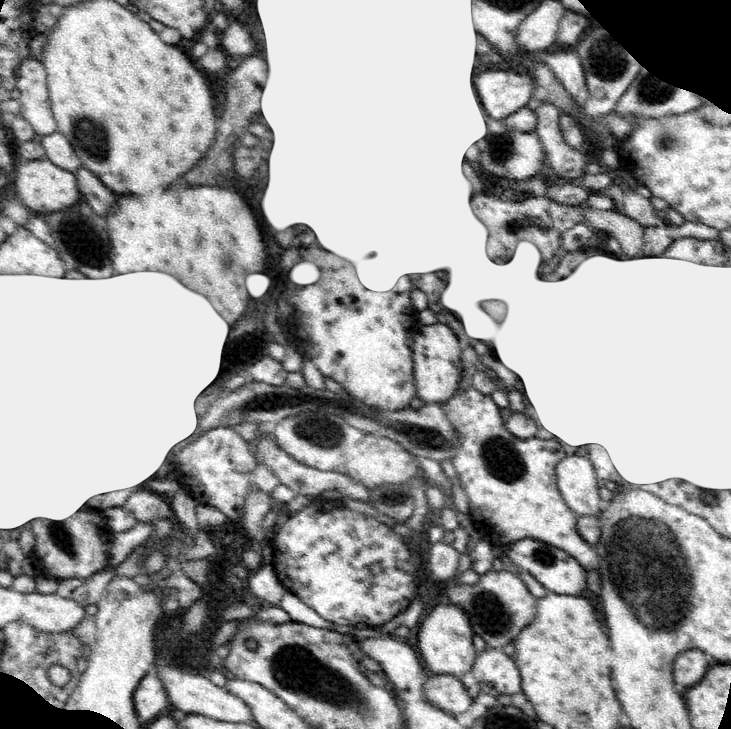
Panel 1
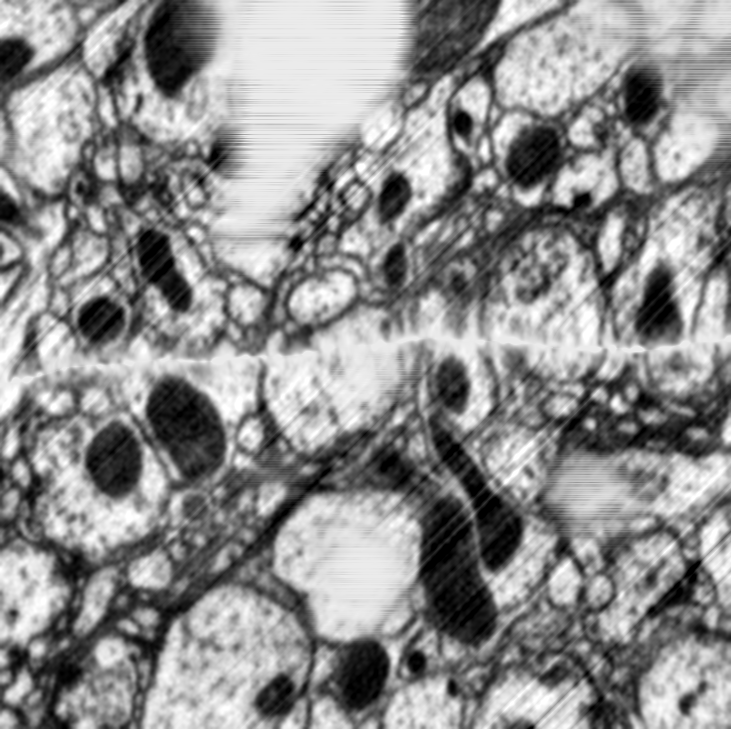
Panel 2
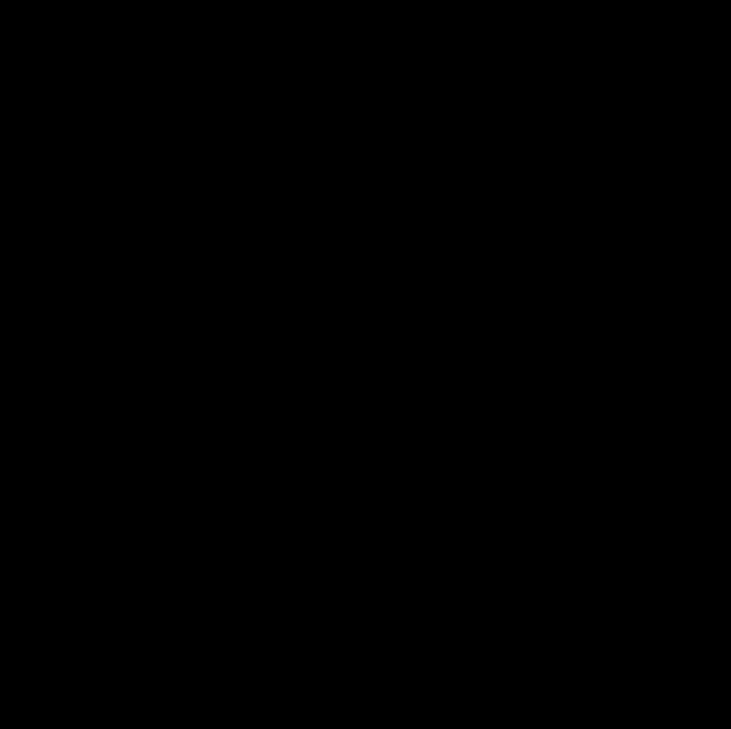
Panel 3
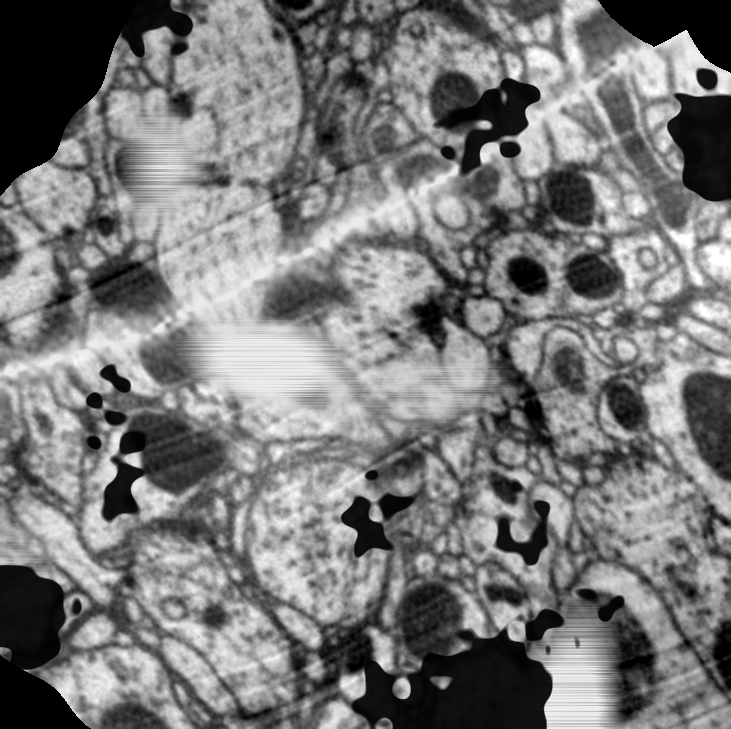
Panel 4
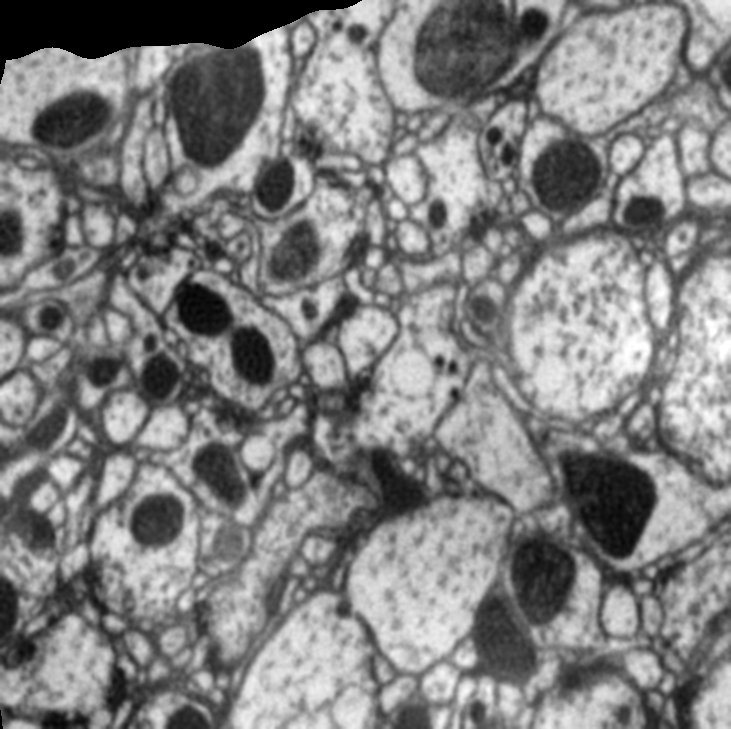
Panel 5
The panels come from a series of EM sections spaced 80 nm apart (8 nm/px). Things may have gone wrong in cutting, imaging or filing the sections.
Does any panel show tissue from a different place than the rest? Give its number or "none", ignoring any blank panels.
none

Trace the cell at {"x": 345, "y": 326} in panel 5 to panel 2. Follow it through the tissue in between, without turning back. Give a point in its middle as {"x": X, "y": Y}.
{"x": 325, "y": 296}

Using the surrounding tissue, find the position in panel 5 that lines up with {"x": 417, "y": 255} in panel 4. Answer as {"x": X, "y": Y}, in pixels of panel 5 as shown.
{"x": 312, "y": 446}

